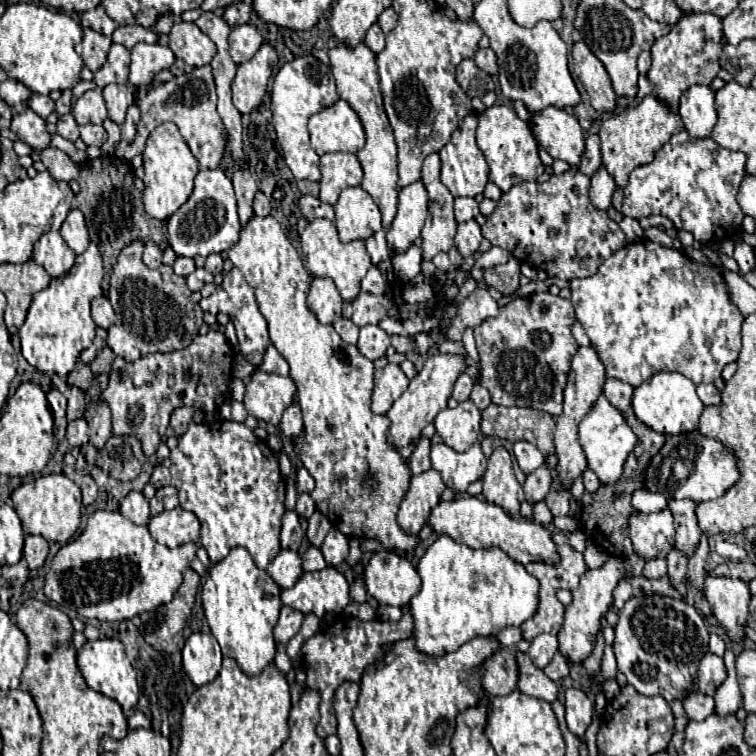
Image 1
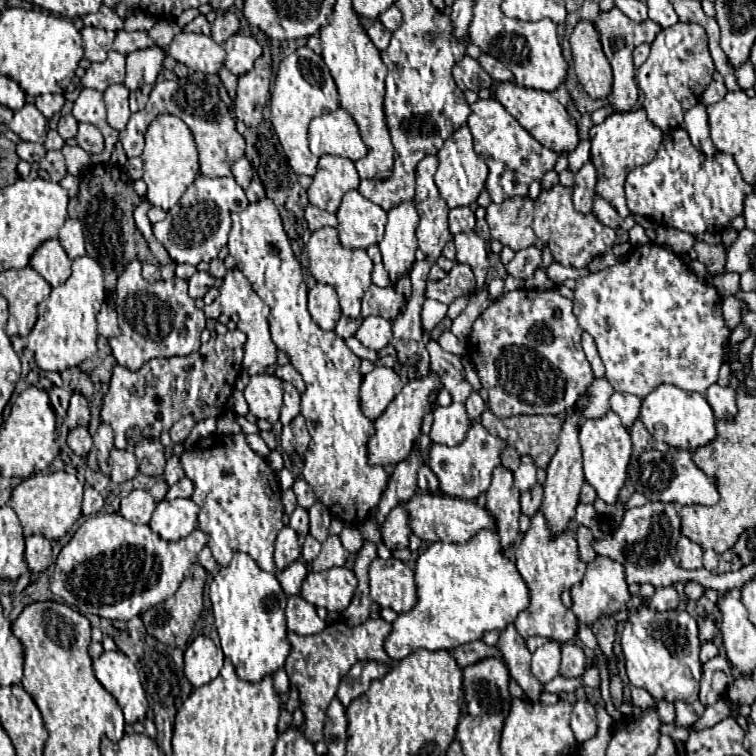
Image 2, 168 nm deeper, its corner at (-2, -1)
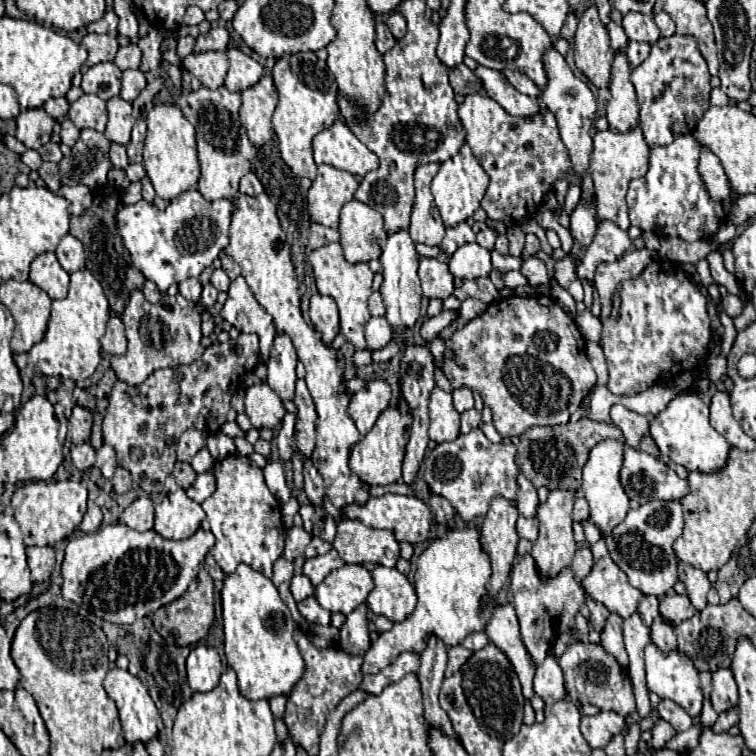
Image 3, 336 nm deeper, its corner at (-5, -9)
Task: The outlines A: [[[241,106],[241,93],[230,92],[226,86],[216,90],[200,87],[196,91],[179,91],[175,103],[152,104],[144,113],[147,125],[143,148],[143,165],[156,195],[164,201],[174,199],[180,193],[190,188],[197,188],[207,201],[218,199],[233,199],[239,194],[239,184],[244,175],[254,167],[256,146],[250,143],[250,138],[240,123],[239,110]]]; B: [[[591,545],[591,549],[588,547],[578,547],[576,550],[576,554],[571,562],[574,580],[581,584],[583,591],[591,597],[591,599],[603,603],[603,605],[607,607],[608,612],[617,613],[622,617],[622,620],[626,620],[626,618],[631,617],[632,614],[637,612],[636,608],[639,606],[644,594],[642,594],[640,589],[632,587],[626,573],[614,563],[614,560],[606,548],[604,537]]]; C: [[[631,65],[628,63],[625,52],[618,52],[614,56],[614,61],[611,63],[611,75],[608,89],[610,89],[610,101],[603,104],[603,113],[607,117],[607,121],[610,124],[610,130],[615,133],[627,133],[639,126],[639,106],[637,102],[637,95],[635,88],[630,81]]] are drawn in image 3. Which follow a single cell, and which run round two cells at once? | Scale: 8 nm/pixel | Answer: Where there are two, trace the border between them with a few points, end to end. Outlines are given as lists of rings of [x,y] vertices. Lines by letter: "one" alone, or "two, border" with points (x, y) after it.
A: two, border (174, 104), (181, 110), (183, 116), (194, 130), (197, 161), (200, 169), (196, 186)
B: two, border (591, 549), (592, 566), (582, 579), (581, 584)
C: one

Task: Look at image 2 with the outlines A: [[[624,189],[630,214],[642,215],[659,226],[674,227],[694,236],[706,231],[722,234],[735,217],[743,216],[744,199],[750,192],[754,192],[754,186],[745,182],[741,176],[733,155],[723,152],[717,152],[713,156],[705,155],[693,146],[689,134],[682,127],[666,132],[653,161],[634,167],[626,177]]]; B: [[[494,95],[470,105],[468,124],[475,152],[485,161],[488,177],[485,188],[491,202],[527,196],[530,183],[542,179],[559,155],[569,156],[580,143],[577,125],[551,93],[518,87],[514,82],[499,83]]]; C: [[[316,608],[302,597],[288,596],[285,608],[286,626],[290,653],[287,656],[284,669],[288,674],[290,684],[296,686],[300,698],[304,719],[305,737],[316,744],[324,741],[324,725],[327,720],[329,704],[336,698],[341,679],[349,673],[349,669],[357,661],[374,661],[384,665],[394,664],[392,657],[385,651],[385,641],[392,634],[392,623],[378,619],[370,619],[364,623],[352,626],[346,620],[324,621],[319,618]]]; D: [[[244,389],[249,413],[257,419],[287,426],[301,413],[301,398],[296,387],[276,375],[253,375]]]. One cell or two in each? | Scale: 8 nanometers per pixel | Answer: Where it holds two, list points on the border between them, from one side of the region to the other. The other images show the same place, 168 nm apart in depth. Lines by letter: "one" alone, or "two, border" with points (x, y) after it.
A: one
B: two, border (493, 95), (535, 139), (558, 155)
C: two, border (328, 622), (322, 630), (314, 634), (303, 635), (291, 631), (288, 632)
D: two, border (284, 382), (282, 403), (279, 409), (280, 421)

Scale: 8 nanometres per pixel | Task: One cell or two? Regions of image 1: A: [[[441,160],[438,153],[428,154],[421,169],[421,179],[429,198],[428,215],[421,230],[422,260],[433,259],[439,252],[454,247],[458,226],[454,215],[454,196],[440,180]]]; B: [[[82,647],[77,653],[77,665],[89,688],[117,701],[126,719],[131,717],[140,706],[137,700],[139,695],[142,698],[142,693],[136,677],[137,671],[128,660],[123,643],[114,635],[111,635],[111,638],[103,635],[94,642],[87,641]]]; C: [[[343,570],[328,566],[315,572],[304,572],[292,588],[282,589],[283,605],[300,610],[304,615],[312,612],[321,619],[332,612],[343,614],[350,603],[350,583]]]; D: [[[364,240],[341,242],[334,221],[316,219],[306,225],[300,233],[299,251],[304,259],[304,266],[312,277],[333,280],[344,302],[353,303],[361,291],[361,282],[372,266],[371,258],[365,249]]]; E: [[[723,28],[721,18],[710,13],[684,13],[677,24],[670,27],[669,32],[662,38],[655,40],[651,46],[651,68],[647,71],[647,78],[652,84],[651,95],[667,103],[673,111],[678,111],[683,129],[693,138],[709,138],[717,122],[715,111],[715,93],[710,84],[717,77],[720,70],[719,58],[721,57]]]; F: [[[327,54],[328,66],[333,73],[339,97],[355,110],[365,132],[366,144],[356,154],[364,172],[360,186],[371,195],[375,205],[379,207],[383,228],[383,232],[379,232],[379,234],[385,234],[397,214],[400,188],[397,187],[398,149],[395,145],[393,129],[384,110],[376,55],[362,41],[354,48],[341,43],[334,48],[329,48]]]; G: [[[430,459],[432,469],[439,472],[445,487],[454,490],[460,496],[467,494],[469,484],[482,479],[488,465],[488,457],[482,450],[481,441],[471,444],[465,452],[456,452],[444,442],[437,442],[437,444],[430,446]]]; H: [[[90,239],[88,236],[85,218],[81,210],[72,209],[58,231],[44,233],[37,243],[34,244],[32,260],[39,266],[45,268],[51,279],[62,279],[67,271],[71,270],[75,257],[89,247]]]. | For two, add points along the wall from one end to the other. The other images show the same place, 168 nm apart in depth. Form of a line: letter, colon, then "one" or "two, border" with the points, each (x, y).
A: one
B: one
C: one
D: one
E: two, border (709, 85), (701, 83), (691, 85), (681, 95), (678, 110)
F: one
G: one
H: two, border (58, 231), (64, 243), (76, 254)

